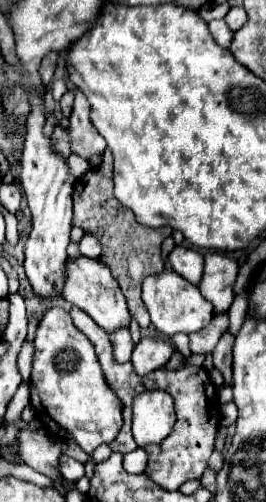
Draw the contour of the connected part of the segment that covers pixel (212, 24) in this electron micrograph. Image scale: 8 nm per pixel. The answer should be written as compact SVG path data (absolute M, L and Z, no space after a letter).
M224 19L213 20L208 23L210 33L217 45L229 49L234 33L229 29Z

